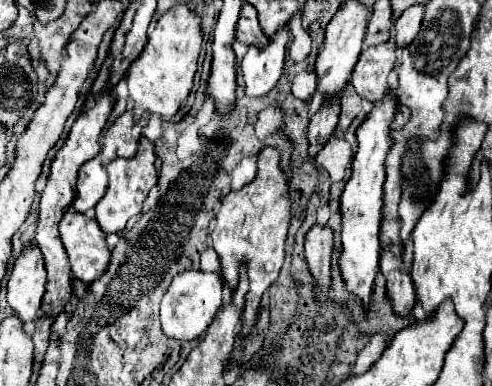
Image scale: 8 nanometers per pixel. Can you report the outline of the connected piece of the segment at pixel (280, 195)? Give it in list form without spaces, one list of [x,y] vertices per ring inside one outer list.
[[[263,148],[257,160],[257,176],[241,190],[231,190],[221,200],[221,210],[217,214],[217,224],[211,232],[213,248],[221,258],[221,278],[237,288],[239,282],[239,266],[247,262],[249,276],[249,292],[245,296],[243,310],[243,330],[241,336],[247,336],[253,328],[259,312],[259,302],[263,292],[277,280],[277,274],[283,266],[285,256],[285,240],[291,224],[291,198],[289,198],[289,182],[281,168],[281,152],[277,148]]]

